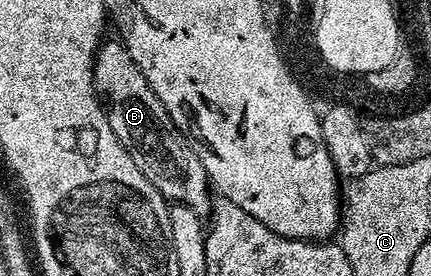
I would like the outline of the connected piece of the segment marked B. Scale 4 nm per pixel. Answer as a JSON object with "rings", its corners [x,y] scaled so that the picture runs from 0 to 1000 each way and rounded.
{"rings":[[[239,141],[218,192],[218,333],[237,366],[260,486],[306,558],[306,587],[325,601],[334,645],[390,732],[425,739],[459,786],[476,786],[492,750],[492,670],[450,533],[399,442],[390,399],[362,355],[353,312],[325,268],[325,239],[306,225],[281,141]]]}

